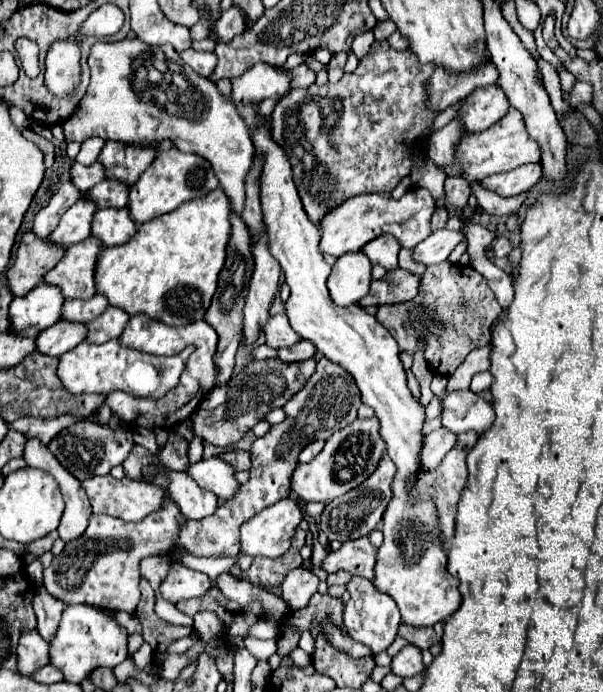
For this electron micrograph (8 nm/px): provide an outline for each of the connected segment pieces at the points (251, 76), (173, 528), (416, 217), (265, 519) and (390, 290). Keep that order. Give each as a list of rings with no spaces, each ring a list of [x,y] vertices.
[[[259,62],[231,84],[235,102],[261,102],[271,96],[287,94],[291,90],[291,76],[283,66]]]
[[[167,500],[163,510],[133,524],[107,514],[93,514],[85,534],[65,544],[63,552],[67,552],[67,556],[55,556],[51,566],[45,568],[43,586],[53,598],[65,602],[67,606],[95,602],[99,608],[133,612],[139,602],[141,558],[171,550],[179,522],[183,522],[183,518],[185,516],[171,500]]]
[[[425,188],[409,190],[399,200],[381,194],[355,196],[349,198],[349,202],[343,202],[339,210],[333,210],[331,214],[327,214],[327,218],[323,218],[323,226],[319,226],[321,230],[319,248],[323,254],[331,254],[337,258],[345,252],[361,250],[367,242],[371,242],[381,234],[393,234],[403,248],[415,248],[421,240],[425,240],[431,234],[429,222],[433,212],[435,212],[435,200]]]
[[[293,498],[279,500],[241,526],[241,550],[249,556],[281,556],[289,550],[301,518]]]
[[[391,270],[381,280],[371,282],[371,290],[361,306],[379,306],[379,304],[393,304],[393,302],[405,302],[415,298],[419,292],[421,276],[411,274],[409,270]]]

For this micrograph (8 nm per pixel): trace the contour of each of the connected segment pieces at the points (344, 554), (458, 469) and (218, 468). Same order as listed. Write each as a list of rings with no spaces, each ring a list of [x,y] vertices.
[[[369,538],[349,540],[339,550],[331,550],[323,560],[323,568],[327,572],[345,570],[351,576],[363,576],[373,580],[375,578],[375,560],[377,548],[369,542]]]
[[[463,432],[457,436],[457,444],[455,448],[447,454],[447,458],[443,458],[443,462],[431,472],[427,474],[419,486],[417,486],[417,492],[423,494],[423,496],[431,496],[435,498],[435,504],[437,504],[437,518],[439,518],[439,526],[441,526],[441,536],[443,536],[443,548],[449,550],[449,544],[453,540],[453,534],[455,534],[455,514],[457,514],[457,504],[461,500],[461,492],[465,490],[467,486],[467,454],[471,452],[471,448],[477,444],[479,440],[479,434],[475,432]]]
[[[209,458],[199,460],[197,464],[191,464],[187,472],[197,480],[197,484],[213,494],[217,494],[223,500],[229,500],[237,494],[241,488],[241,482],[237,482],[235,466],[221,460],[221,458]]]

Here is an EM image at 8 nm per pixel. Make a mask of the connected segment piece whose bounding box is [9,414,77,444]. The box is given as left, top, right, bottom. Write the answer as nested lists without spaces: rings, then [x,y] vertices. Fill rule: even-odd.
[[[63,414],[57,418],[19,418],[9,424],[9,428],[19,430],[27,438],[39,438],[43,444],[49,444],[53,436],[57,436],[63,428],[75,424],[77,418],[71,414]]]

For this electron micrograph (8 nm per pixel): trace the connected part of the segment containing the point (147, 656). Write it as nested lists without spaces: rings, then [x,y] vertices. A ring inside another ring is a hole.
[[[145,642],[135,654],[131,654],[131,660],[135,662],[135,666],[137,666],[139,670],[143,670],[145,666],[149,666],[151,660],[153,660],[153,650],[151,650],[151,646]]]

